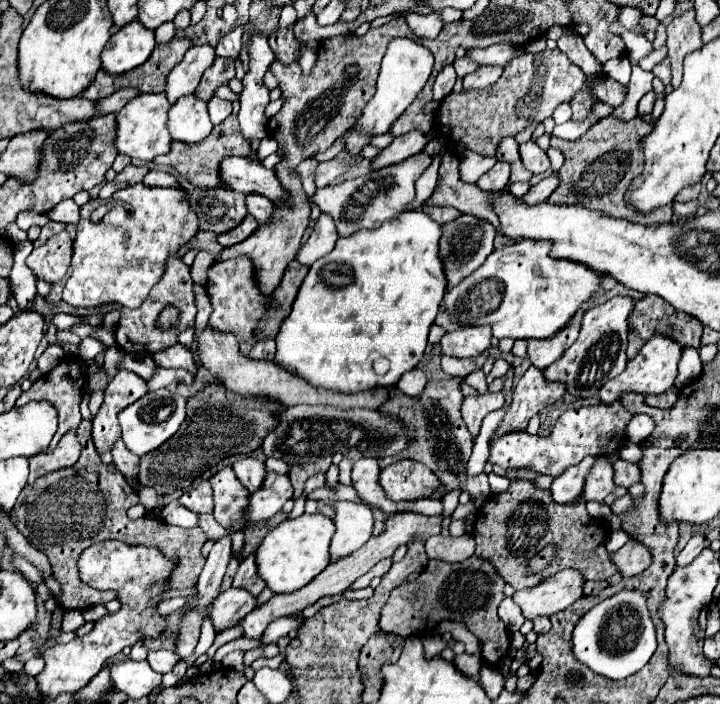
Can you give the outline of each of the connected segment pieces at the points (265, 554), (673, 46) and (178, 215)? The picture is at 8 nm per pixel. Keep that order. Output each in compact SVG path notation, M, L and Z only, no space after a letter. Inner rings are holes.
M302 514L294 520L284 520L260 542L256 550L258 572L276 594L294 592L312 582L330 564L330 540L334 522L322 514Z
M688 10L676 16L668 26L668 58L672 62L672 86L676 88L682 82L682 62L686 54L698 50L702 46L700 26L694 18L694 10Z
M134 184L130 188L118 190L116 194L112 194L112 202L116 202L118 198L122 198L124 202L128 202L134 208L134 214L130 218L122 218L122 208L112 208L100 222L92 222L90 214L104 204L104 200L96 198L90 200L88 204L84 204L80 208L80 222L78 222L78 232L74 238L74 254L72 254L72 274L66 280L64 286L64 296L62 300L74 308L96 308L102 304L112 304L118 302L122 306L130 306L130 308L138 308L150 288L160 280L162 276L162 266L166 262L166 258L174 252L178 252L178 248L182 244L186 244L196 232L198 232L198 218L194 216L184 192L176 190L176 188L150 188L144 184Z

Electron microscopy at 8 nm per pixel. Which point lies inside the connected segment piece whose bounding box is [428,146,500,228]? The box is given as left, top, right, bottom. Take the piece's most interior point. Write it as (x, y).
(451, 191)

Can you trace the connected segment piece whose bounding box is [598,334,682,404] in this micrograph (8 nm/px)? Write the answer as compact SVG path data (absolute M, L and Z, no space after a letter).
M666 334L652 336L642 346L642 350L636 354L636 358L628 360L624 372L620 376L608 380L600 388L600 392L598 392L600 400L604 404L610 404L610 402L618 400L622 392L636 392L636 394L662 394L662 392L666 392L670 386L674 386L674 380L678 376L680 354L682 354L682 346L672 336L666 336Z

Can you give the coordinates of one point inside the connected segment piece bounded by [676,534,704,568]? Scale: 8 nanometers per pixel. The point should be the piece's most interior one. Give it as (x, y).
(694, 547)

